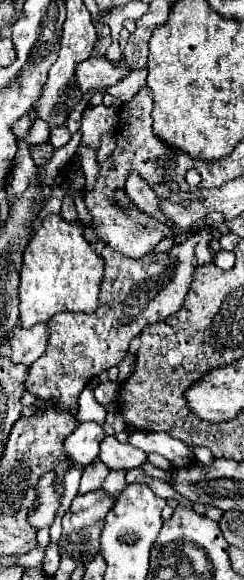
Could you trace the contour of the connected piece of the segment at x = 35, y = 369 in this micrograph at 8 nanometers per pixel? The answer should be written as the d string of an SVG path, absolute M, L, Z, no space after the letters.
M206 227L206 229L200 229L198 233L194 233L184 243L172 247L168 253L148 253L142 259L130 259L110 247L104 247L100 253L106 261L104 279L102 279L102 287L100 287L100 307L94 313L68 313L68 311L56 313L48 321L50 339L48 339L44 355L38 361L34 361L34 365L30 367L26 389L36 399L56 397L58 409L74 407L78 403L80 391L90 383L92 377L118 365L124 359L124 355L128 353L128 343L142 331L144 325L158 323L180 309L180 305L184 303L184 297L188 293L188 287L192 283L192 275L194 275L196 267L212 261L212 251L208 249L210 239L212 239L210 227Z

